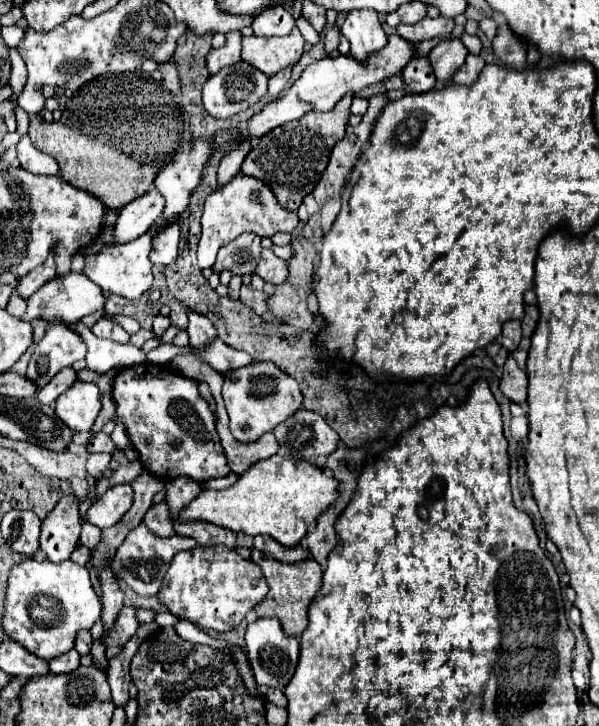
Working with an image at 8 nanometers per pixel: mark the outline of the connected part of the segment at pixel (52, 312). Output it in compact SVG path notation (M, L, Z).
M71 272L63 278L53 278L49 284L45 284L39 292L35 292L29 300L27 300L27 312L23 314L23 320L33 320L37 316L47 316L47 320L71 320L71 322L79 322L83 316L99 312L105 308L105 296L103 290L91 282L85 274L77 274Z

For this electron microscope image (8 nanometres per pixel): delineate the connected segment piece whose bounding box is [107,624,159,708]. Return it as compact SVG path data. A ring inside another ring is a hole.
M141 624L139 626L139 632L135 632L135 636L125 644L123 652L113 656L109 660L109 670L107 670L107 678L109 678L109 686L111 686L111 696L113 696L113 702L115 706L125 706L127 700L129 700L129 682L131 682L131 676L129 676L129 664L131 664L131 656L137 652L139 644L143 640L147 640L149 636L153 636L155 632L159 630L157 624Z

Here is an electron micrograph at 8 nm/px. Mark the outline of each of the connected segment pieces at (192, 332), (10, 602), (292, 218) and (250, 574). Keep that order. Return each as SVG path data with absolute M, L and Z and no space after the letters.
M189 312L187 334L189 334L189 346L195 348L195 350L207 350L209 344L217 336L211 320L201 316L201 314L195 314L195 312Z
M27 560L17 564L11 572L5 598L3 630L31 654L49 662L59 654L73 650L77 634L81 630L91 630L99 620L99 612L99 598L85 566L79 566L73 560L59 564L49 560Z
M235 176L229 184L221 186L205 200L203 216L201 216L203 232L197 250L197 264L201 270L211 268L215 264L215 256L219 248L245 232L257 234L261 238L273 238L273 234L277 232L293 232L297 224L299 224L297 214L283 212L273 192L265 184L259 184L259 180L251 180L249 176Z
M197 546L179 552L161 584L159 598L177 618L189 620L205 630L227 632L241 624L245 614L267 594L267 584L255 562L243 560L235 550L223 546Z

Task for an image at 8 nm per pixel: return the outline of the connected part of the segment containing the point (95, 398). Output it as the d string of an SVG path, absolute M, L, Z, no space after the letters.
M75 382L55 402L55 412L71 430L91 430L101 410L101 392L95 384Z

